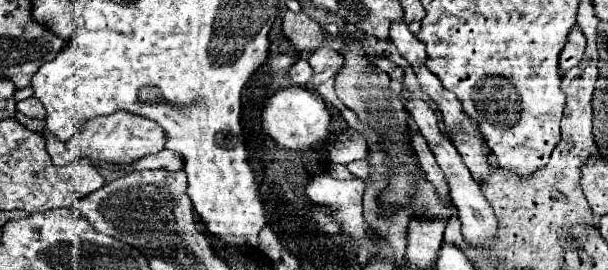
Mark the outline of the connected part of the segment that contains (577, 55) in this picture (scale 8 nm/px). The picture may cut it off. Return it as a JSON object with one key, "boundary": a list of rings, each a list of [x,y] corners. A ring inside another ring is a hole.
{"boundary":[[[574,25],[574,29],[568,35],[568,43],[560,55],[560,69],[568,71],[568,69],[576,67],[576,63],[580,63],[580,59],[584,55],[584,49],[586,49],[586,37],[584,37],[582,29],[578,25]]]}

